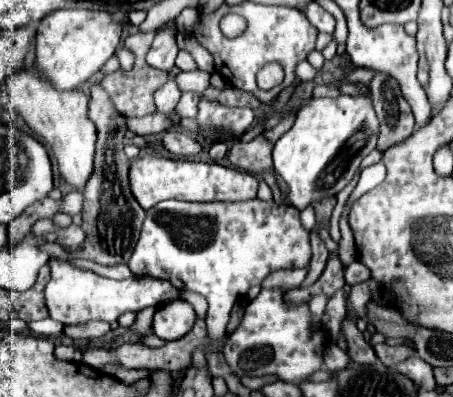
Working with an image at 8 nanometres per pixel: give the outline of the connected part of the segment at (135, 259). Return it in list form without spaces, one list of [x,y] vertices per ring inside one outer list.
[[[164,200],[146,212],[140,240],[128,260],[128,268],[134,276],[152,276],[168,280],[180,292],[192,290],[206,296],[210,308],[206,314],[208,336],[212,340],[226,338],[226,324],[232,306],[238,298],[244,298],[248,288],[262,284],[264,276],[276,270],[306,268],[310,264],[310,232],[300,224],[300,210],[290,204],[274,204],[264,200],[242,200],[242,202],[180,202]]]

